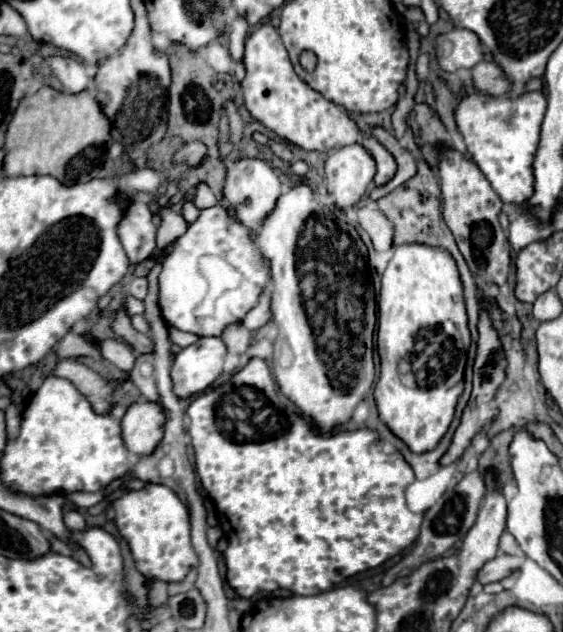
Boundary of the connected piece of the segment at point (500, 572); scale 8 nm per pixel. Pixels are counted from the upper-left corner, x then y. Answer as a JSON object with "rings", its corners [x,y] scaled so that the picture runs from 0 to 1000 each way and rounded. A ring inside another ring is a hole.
{"rings":[[[886,877],[876,886],[869,886],[847,908],[847,918],[854,924],[869,924],[869,921],[886,921],[901,911],[908,911],[911,905],[918,905],[929,896],[929,880],[911,880],[911,877]]]}

